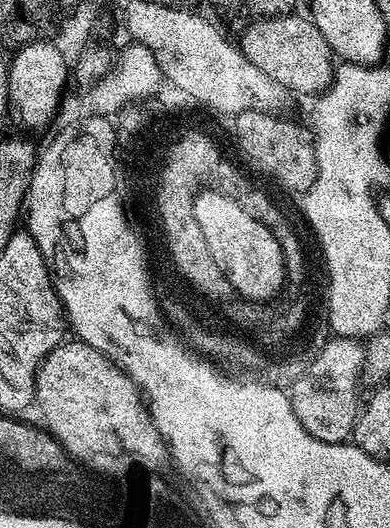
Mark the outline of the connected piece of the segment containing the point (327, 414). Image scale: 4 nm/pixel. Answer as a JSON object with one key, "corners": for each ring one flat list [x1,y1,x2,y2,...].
{"corners":[[330,337,330,341,307,363,303,374,288,390,290,404,301,426,317,438,330,444,350,439,361,407,357,390,359,374,366,363,366,349,356,337]]}

